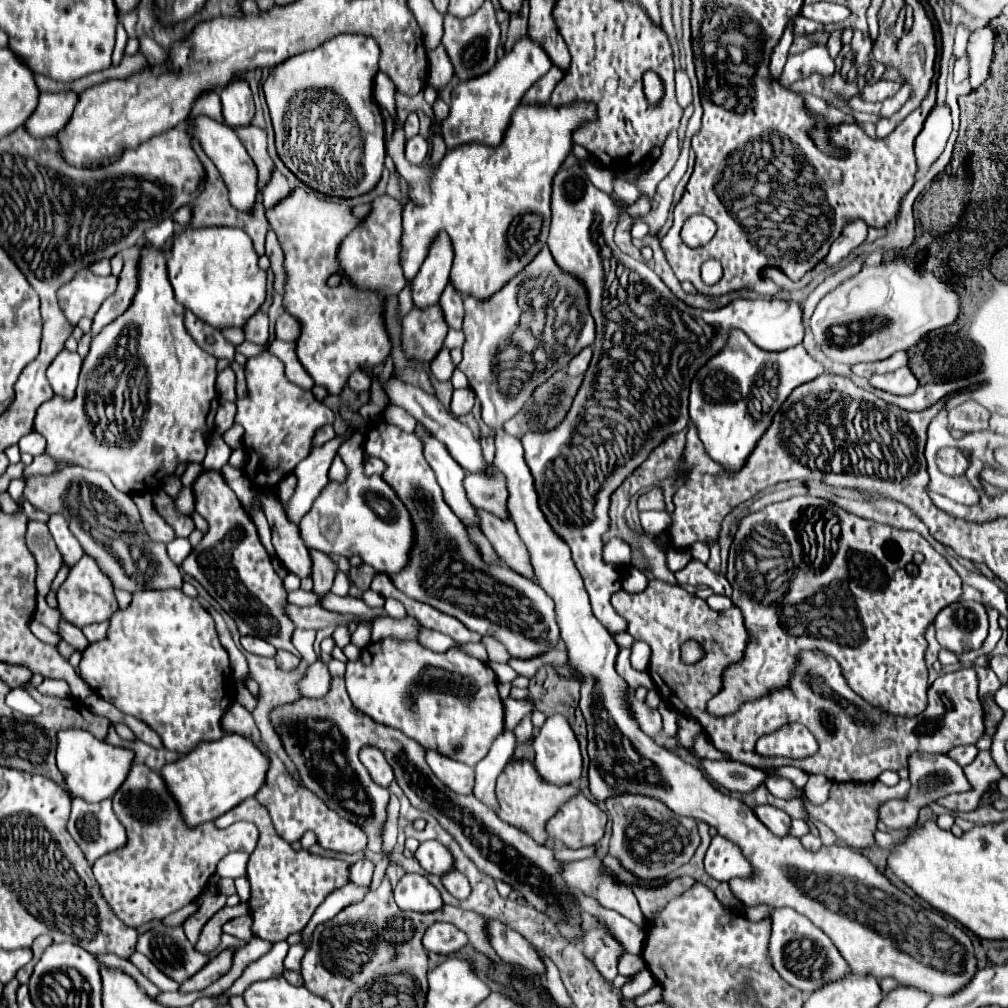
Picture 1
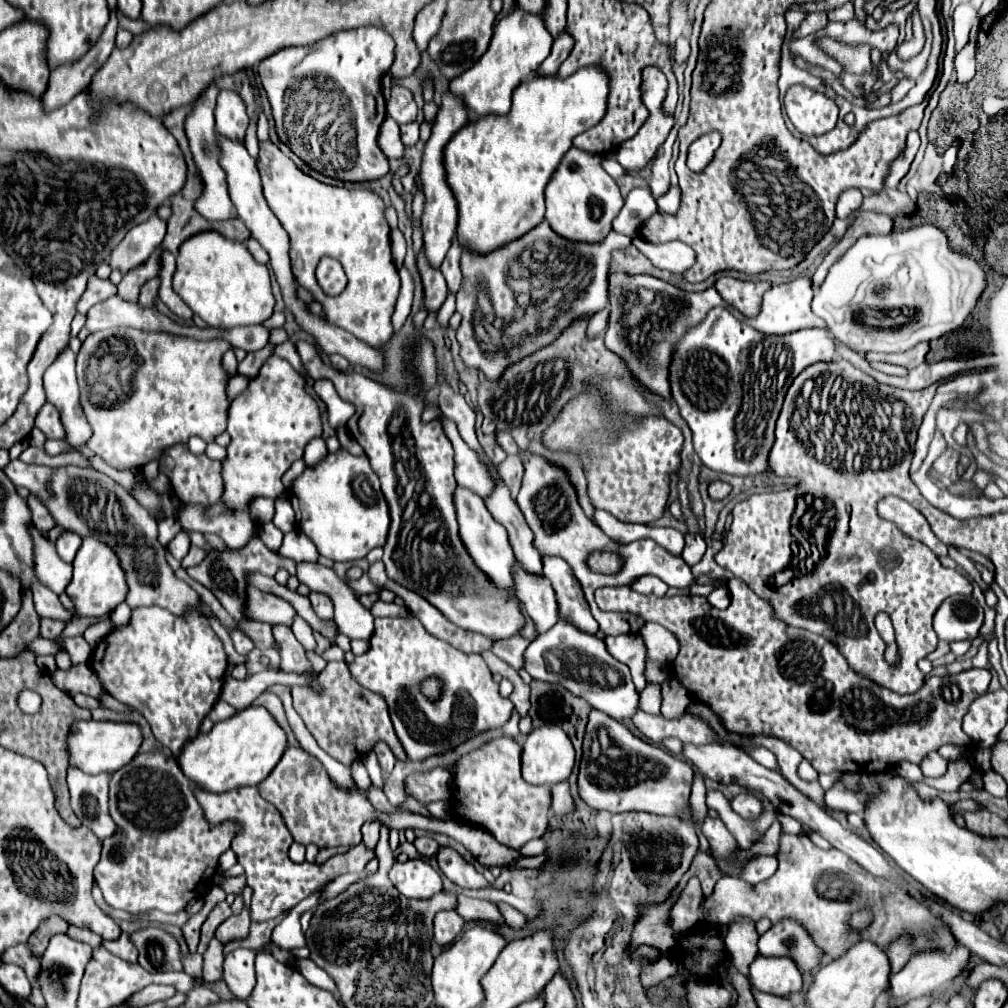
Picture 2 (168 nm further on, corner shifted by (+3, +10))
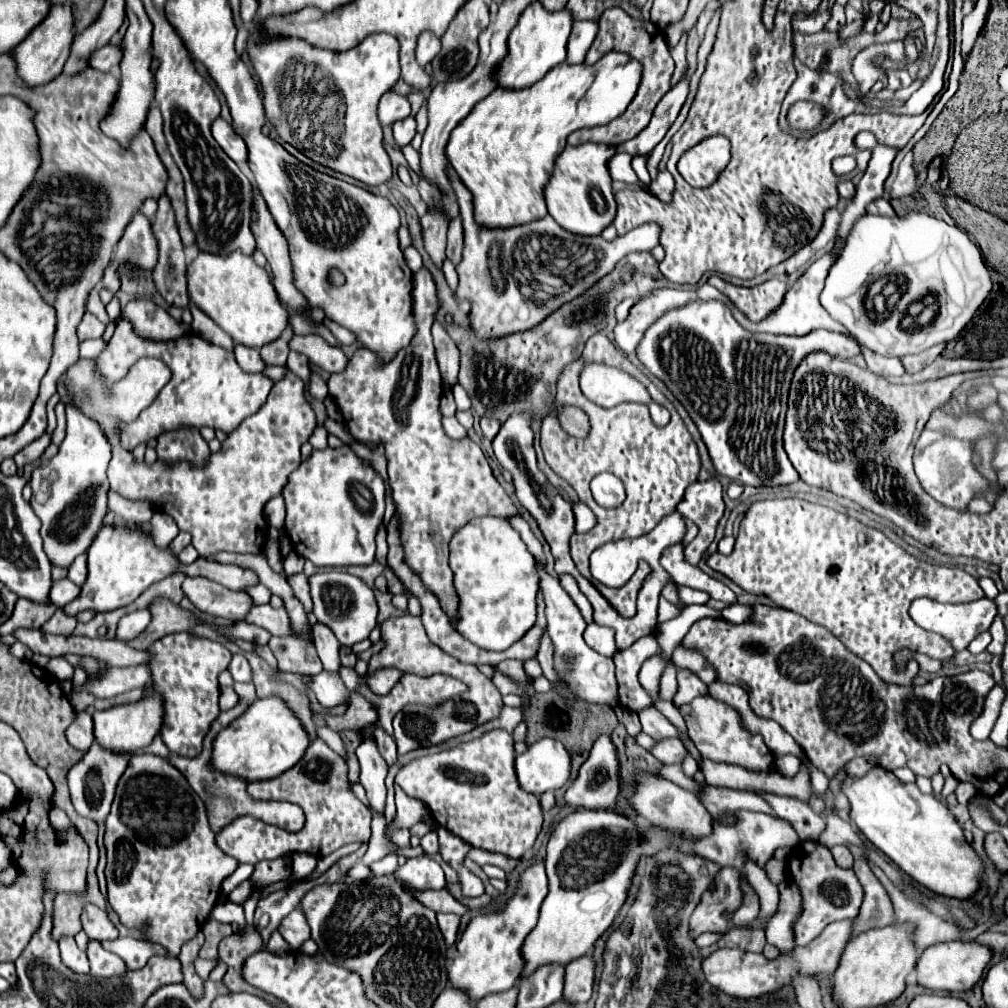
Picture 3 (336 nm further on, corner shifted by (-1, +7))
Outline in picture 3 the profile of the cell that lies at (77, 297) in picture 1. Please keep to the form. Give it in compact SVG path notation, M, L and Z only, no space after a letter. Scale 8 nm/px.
M92 291L92 295L90 295L90 299L88 299L88 305L86 305L86 309L90 311L90 313L94 313L104 325L108 325L110 323L110 319L108 319L108 313L106 313L106 305L100 301L100 297L98 297L98 291Z

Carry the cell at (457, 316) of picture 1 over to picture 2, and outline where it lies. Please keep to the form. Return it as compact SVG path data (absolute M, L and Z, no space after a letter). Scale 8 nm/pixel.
M456 236L452 238L452 246L440 266L446 282L448 282L448 290L450 292L458 292L460 290L460 282L462 282L462 274L460 274L460 254L462 254L462 248L460 248L460 242L456 240Z

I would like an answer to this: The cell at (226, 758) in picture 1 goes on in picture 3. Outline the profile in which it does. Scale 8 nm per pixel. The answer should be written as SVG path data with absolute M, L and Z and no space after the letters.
M276 695L256 699L236 721L224 727L212 741L210 767L218 773L238 775L246 781L272 779L294 767L304 755L310 739L294 713Z

